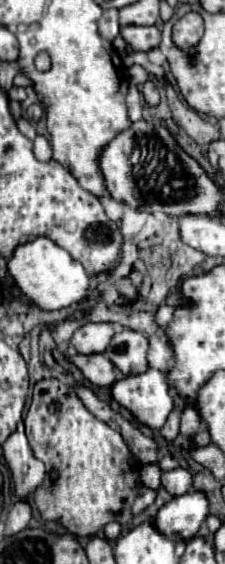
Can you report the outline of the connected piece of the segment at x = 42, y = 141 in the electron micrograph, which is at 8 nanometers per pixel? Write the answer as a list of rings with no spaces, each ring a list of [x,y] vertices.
[[[37,135],[33,141],[33,153],[39,161],[49,161],[51,159],[51,145],[43,135]]]

